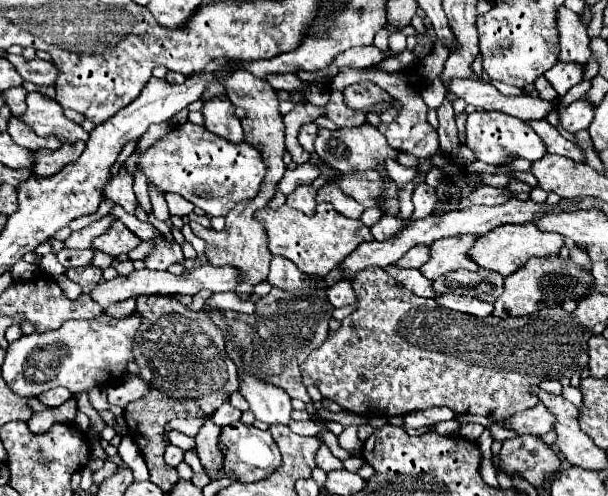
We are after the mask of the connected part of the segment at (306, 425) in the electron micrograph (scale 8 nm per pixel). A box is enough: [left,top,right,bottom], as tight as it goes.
[289,420,327,436]

